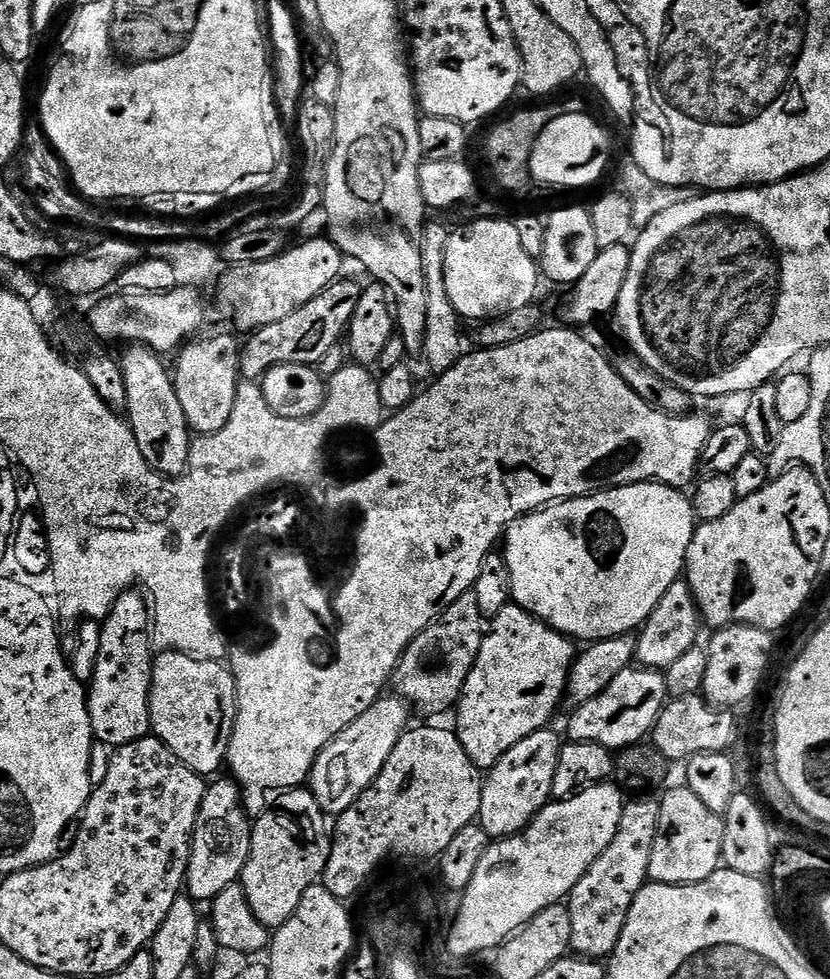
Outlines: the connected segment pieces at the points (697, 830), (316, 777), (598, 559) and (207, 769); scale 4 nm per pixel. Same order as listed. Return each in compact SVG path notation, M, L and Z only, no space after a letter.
M688 787L670 788L663 793L665 796L659 797L660 825L656 827L648 878L658 884L697 884L719 872L722 867L724 821L721 813L706 810L698 794Z
M381 698L376 701L366 714L362 714L346 730L342 730L316 756L310 777L310 791L314 798L318 798L318 806L329 817L339 817L376 781L382 766L390 758L394 746L398 746L400 737L409 731L408 708L403 699L387 700Z
M649 482L646 484L627 484L621 488L608 488L604 492L595 492L592 496L576 496L572 500L561 500L554 504L549 504L546 508L541 508L538 512L529 512L527 516L520 516L518 519L509 524L503 537L502 537L502 555L506 566L508 567L508 583L510 585L510 596L514 603L524 608L530 615L536 616L539 620L544 621L553 628L555 632L560 632L564 636L571 638L573 641L581 642L580 640L586 640L585 642L595 642L606 639L614 639L616 636L626 635L628 633L635 633L645 622L650 618L650 614L656 607L662 602L662 594L666 594L666 590L670 590L670 586L674 586L676 580L681 579L682 573L686 568L686 561L688 558L688 551L690 550L690 542L694 538L696 529L698 527L698 521L696 518L696 512L692 508L692 501L687 495L679 488L671 488L668 484L658 484L655 482Z
M161 651L152 662L150 690L151 735L157 736L177 758L199 776L212 778L228 758L228 743L232 741L232 727L236 721L236 679L221 661L200 660L185 652Z

